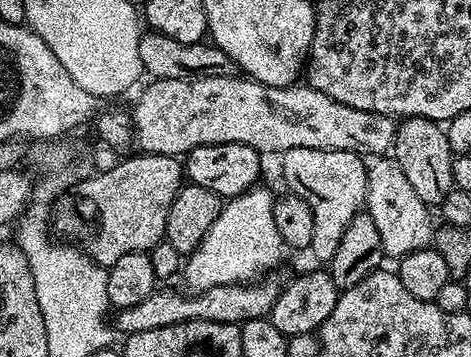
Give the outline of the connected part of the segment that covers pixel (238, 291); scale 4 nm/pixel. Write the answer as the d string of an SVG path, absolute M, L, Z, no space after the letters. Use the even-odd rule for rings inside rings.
M260 283L223 284L204 292L188 294L190 296L171 296L168 292L157 290L150 294L150 298L146 298L146 302L138 302L138 306L119 309L115 313L116 320L114 316L114 328L117 333L124 332L123 334L133 336L142 330L154 330L183 320L209 320L235 325L246 320L259 320L271 313L272 303L275 302L278 291L277 285Z

